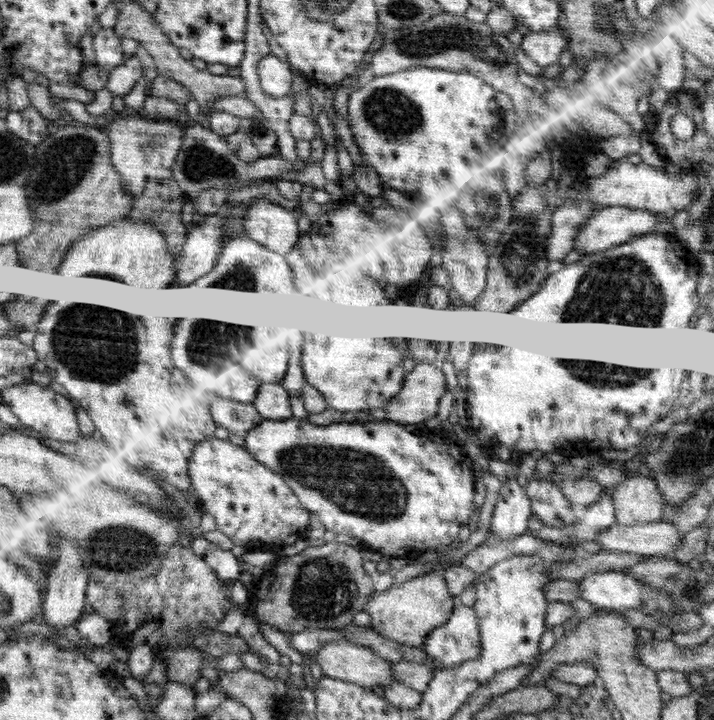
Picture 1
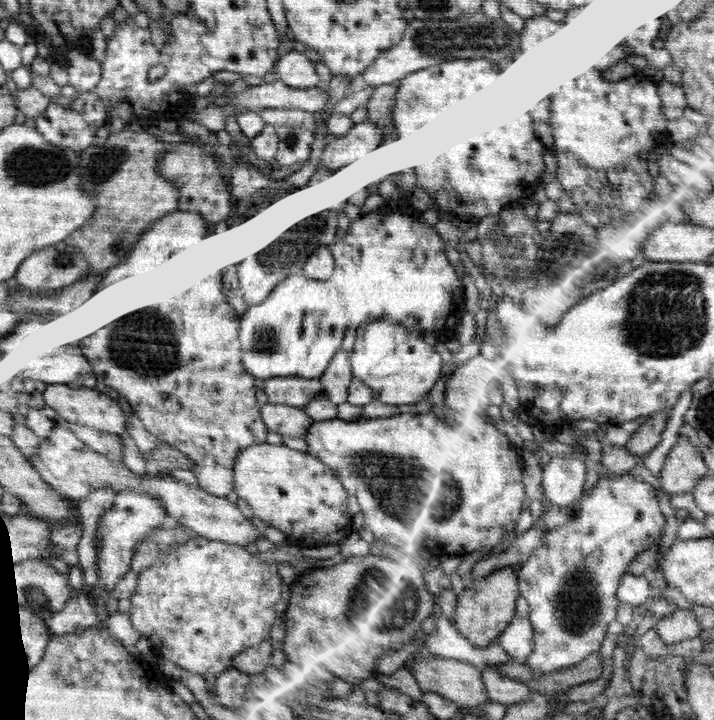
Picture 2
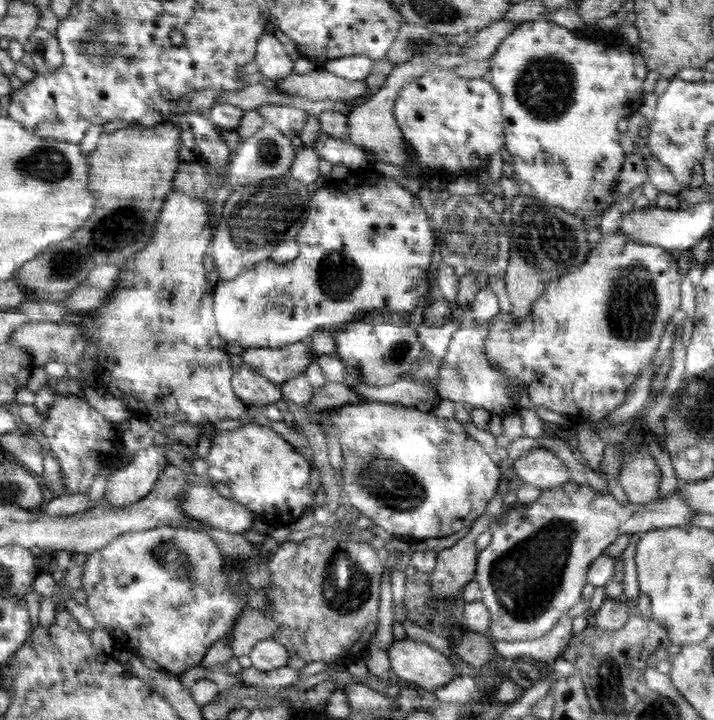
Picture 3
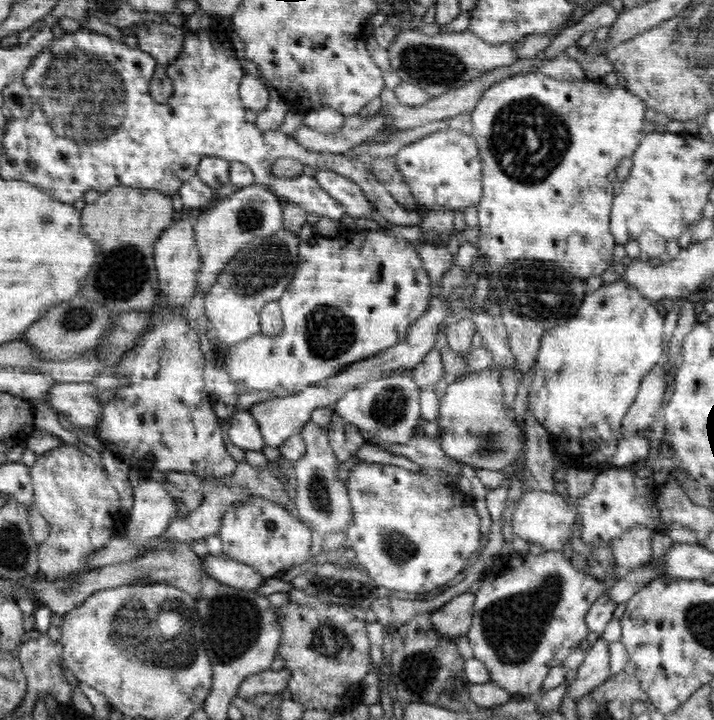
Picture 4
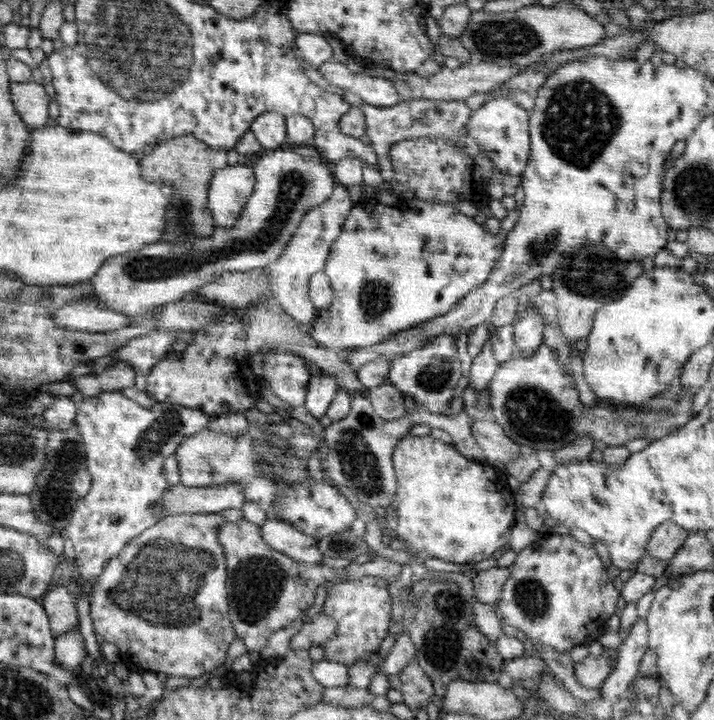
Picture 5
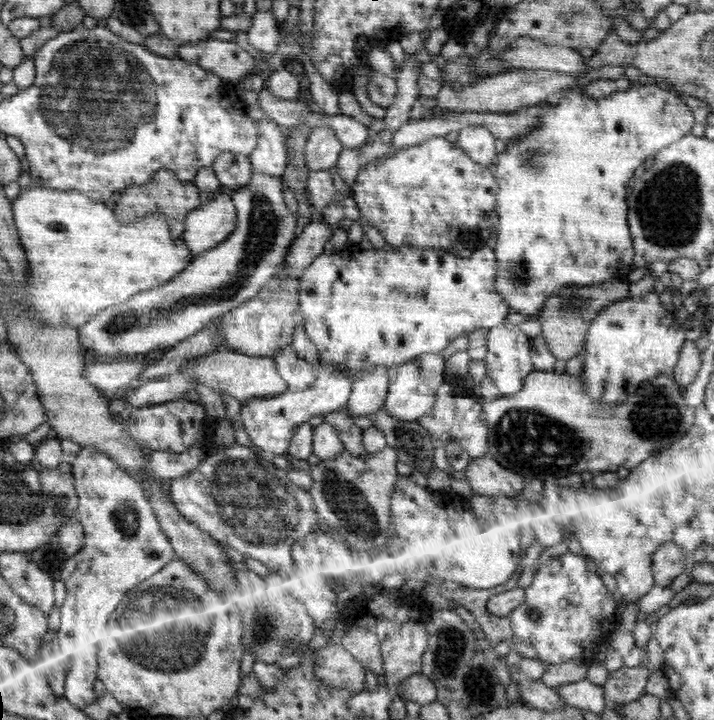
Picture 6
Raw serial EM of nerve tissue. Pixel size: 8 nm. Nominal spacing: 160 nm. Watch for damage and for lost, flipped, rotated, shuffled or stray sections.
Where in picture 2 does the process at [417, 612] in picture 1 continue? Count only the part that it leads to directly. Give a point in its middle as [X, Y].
[481, 614]

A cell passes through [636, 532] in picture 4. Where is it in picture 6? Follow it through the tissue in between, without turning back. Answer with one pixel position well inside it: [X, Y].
[669, 563]

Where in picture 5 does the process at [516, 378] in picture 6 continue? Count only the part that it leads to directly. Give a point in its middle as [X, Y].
[529, 332]

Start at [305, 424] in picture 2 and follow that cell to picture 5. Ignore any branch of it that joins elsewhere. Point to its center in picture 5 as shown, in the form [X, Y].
[285, 373]

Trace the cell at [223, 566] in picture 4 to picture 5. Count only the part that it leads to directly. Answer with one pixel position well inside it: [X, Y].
[287, 539]

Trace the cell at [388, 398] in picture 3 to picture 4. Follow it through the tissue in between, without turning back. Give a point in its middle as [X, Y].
[428, 453]

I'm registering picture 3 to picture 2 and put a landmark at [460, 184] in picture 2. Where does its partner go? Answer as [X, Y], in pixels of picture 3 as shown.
[427, 160]

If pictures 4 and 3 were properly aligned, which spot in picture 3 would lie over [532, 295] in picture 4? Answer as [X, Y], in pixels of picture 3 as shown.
[545, 243]

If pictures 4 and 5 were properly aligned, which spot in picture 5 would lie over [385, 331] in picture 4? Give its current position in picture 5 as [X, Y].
[431, 300]

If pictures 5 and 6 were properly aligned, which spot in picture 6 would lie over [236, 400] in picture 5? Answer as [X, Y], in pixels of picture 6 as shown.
[219, 444]

